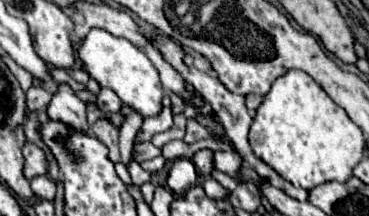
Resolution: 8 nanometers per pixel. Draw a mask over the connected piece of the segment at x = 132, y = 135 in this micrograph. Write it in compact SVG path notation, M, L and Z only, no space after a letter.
M124 107L122 113L126 115L126 121L120 129L120 153L122 153L122 163L128 167L128 163L132 163L132 145L134 145L134 139L136 139L136 133L142 125L142 115L132 111L130 107Z

